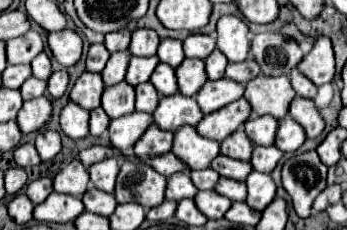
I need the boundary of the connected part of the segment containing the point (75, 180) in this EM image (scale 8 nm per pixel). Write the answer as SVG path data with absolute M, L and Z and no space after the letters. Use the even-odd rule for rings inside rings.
M73 158L55 178L53 178L53 190L81 196L89 188L89 174L87 168L79 162L79 158Z

